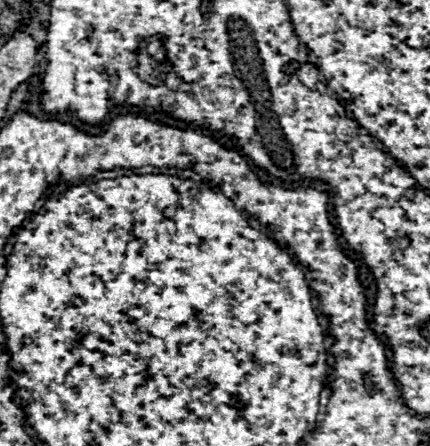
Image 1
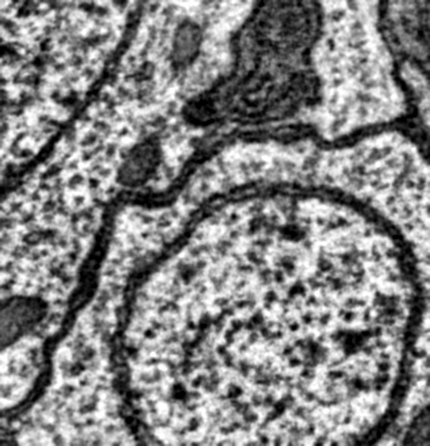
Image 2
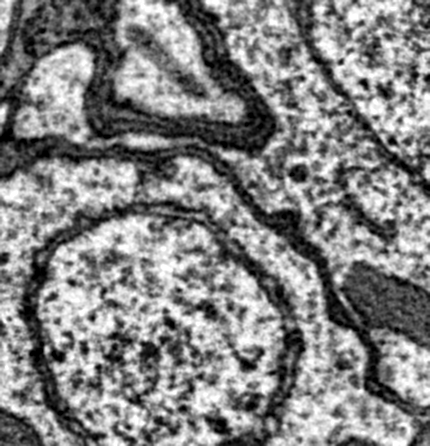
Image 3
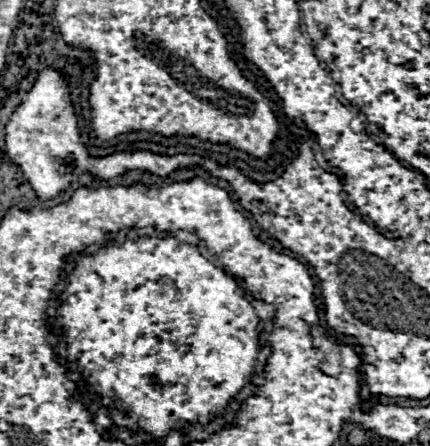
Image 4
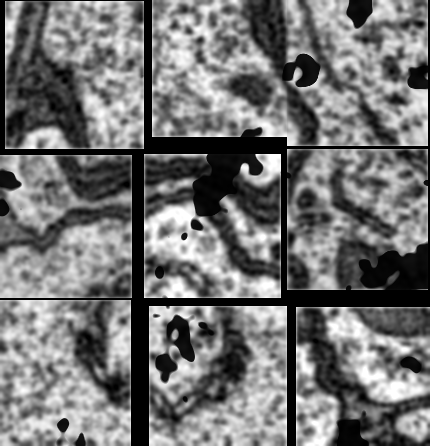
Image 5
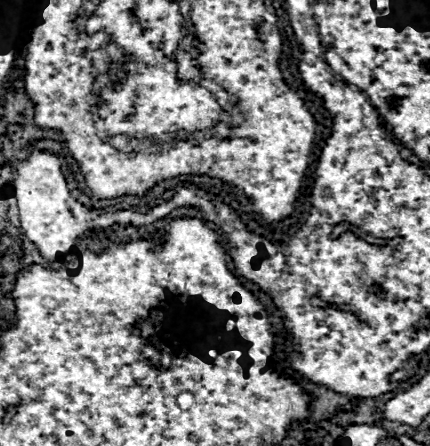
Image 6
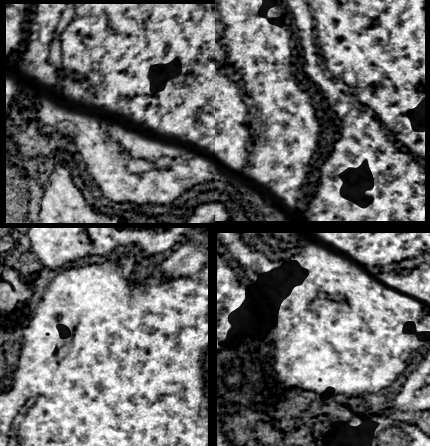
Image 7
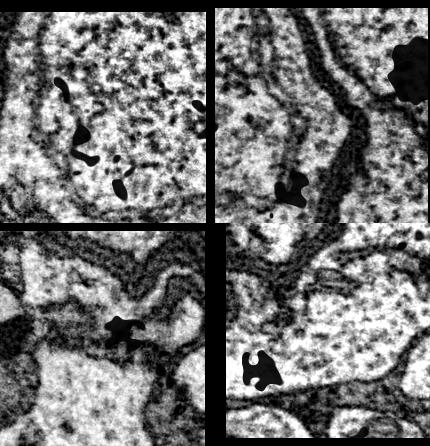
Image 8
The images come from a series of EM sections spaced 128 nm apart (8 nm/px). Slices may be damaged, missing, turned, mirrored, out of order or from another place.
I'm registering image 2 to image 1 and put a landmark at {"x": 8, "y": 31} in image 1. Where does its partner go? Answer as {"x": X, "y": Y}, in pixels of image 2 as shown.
{"x": 421, "y": 31}

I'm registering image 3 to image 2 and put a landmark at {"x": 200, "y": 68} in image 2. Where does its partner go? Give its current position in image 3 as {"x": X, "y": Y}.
{"x": 229, "y": 68}

